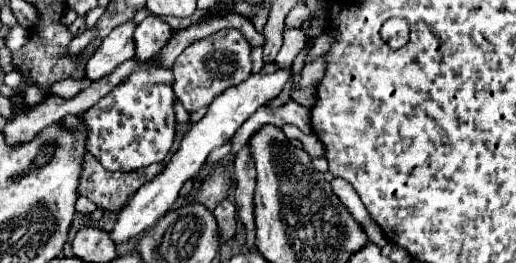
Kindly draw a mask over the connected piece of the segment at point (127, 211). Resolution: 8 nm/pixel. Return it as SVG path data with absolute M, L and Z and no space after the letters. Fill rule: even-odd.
M270 63L270 65L264 65L260 73L254 73L250 75L244 83L236 85L236 87L230 87L228 91L224 91L222 95L218 95L212 105L208 107L208 113L202 121L198 123L192 123L190 131L184 135L182 143L180 143L180 149L178 153L168 161L166 169L156 175L152 181L148 181L146 185L142 185L136 195L124 205L124 209L120 211L118 219L116 219L116 225L114 229L110 231L110 239L114 245L120 245L120 243L126 243L130 241L132 237L136 237L138 233L154 227L158 223L158 219L164 217L164 213L168 213L172 209L172 205L176 203L178 199L178 193L182 189L182 185L188 181L188 179L194 179L196 173L200 171L202 163L206 161L206 157L210 155L210 151L214 147L220 147L224 145L226 141L230 141L234 137L234 133L238 131L238 127L262 105L266 105L268 101L276 99L284 85L290 81L292 77L292 67L290 69L282 69L278 67L276 63Z

